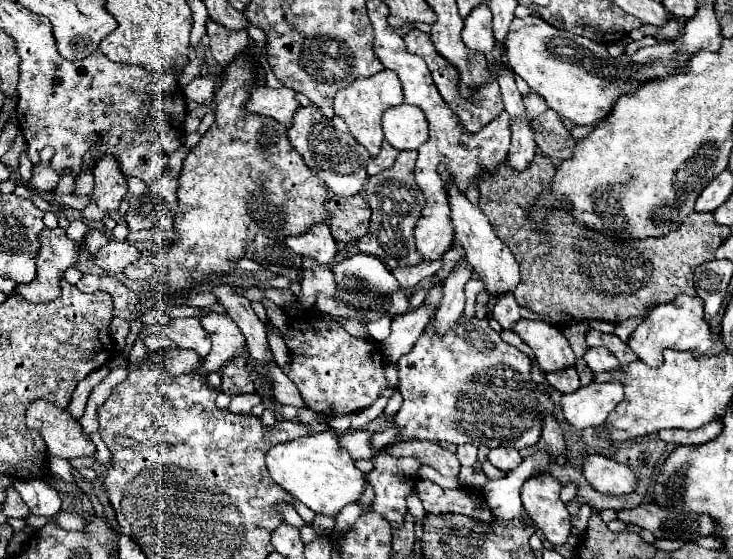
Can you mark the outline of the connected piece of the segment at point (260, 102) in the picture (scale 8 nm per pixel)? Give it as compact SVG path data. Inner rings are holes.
M256 86L250 94L246 108L250 112L270 116L270 118L282 122L286 128L290 128L300 104L296 100L296 92L290 88L278 88L276 90L270 86Z

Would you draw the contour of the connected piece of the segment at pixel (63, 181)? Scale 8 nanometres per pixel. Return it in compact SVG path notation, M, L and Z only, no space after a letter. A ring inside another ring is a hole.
M64 172L62 176L60 176L60 182L56 184L56 188L52 190L56 196L62 196L62 194L72 194L74 192L74 178L76 176L72 176L70 172Z

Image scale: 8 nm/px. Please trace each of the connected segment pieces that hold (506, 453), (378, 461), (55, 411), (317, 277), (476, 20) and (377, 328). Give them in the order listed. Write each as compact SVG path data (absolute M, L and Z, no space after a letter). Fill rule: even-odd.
M492 448L488 460L490 460L496 468L500 468L502 472L508 472L508 470L516 468L516 466L522 462L522 456L520 456L520 452L514 450L514 448Z
M376 454L372 464L374 470L368 474L368 482L376 492L372 510L384 514L390 526L400 526L408 510L406 496L414 490L420 462L416 462L416 458L392 458L388 454Z
M42 398L28 404L26 426L36 428L42 434L48 446L48 454L52 456L72 460L94 454L94 444L84 434L80 422L74 420L66 410L56 408Z
M304 258L302 260L302 268L304 268L304 276L302 276L302 294L300 294L300 302L306 310L314 308L314 300L316 294L322 292L330 298L338 298L338 284L334 280L334 274L330 270L330 266L326 264L316 264L312 258Z
M480 4L464 20L462 40L474 52L490 54L494 50L496 40L494 40L494 34L492 34L492 12L488 10L486 4Z
M382 316L378 320L369 321L366 324L369 335L376 340L386 340L390 336L390 318L388 316Z

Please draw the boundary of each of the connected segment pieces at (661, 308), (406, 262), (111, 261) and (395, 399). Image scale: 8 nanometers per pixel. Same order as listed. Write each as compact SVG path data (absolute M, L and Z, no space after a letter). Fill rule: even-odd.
M678 294L672 302L658 304L658 308L652 310L650 316L636 328L628 346L648 366L660 366L662 352L666 348L690 350L690 352L700 354L700 356L708 354L714 348L714 334L712 334L712 328L710 328L708 320L704 318L704 300L698 298L698 296Z
M404 150L398 154L390 170L370 176L366 184L366 196L372 208L372 218L370 218L368 234L358 238L356 246L364 254L380 258L390 270L398 266L416 266L424 260L416 250L414 234L412 234L426 204L424 192L414 182L414 166L416 166L416 150Z
M112 238L104 248L98 250L94 262L108 274L120 274L128 264L136 262L138 258L140 258L138 248L134 248L128 242L118 242Z
M394 390L394 394L388 400L388 406L384 408L384 414L386 416L394 416L400 406L402 406L402 394L400 394L400 390Z

